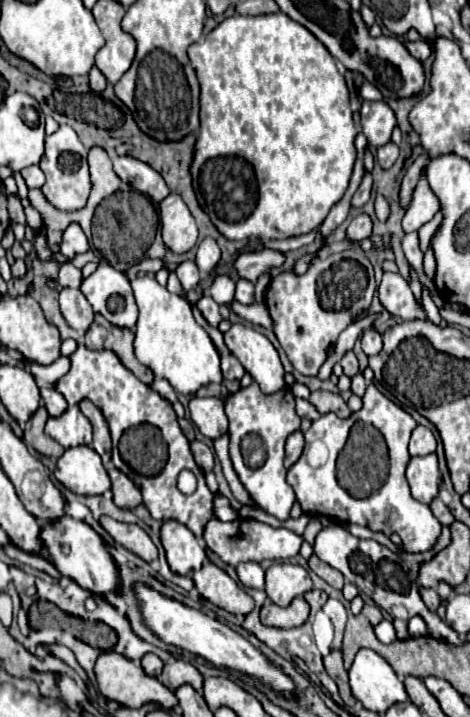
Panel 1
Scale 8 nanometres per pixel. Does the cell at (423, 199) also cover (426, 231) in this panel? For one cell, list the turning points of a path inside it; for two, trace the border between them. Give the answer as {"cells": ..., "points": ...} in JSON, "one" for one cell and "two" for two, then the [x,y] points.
{"cells":"two","points":[[417,232],[425,223],[429,222],[435,216],[435,214],[439,211],[440,208]]}

